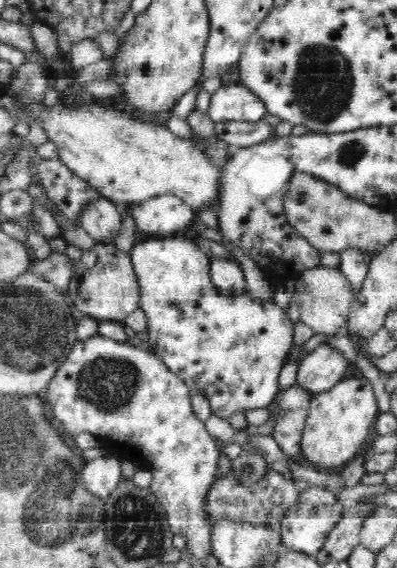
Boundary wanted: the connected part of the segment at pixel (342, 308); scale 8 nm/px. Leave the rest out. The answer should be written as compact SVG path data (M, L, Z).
M321 265L303 271L294 284L293 303L299 307L300 321L308 325L314 334L332 336L341 333L348 320L356 294L343 273L339 269Z

